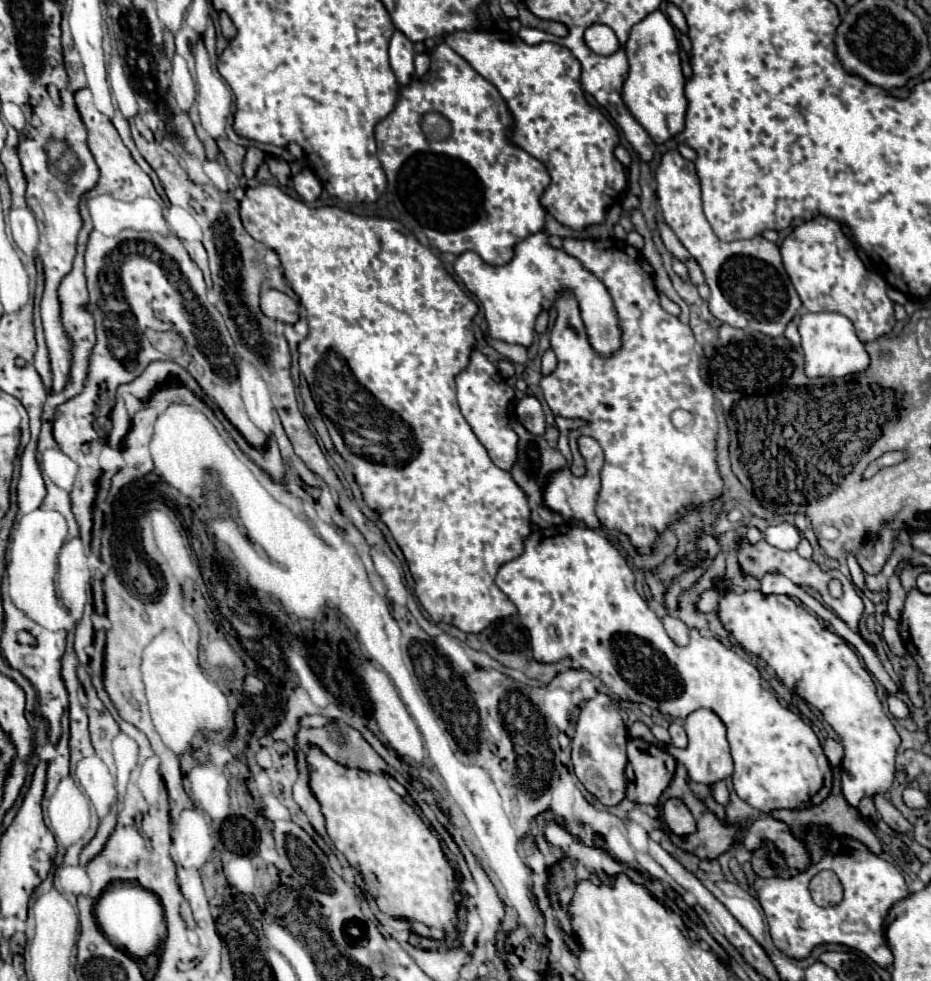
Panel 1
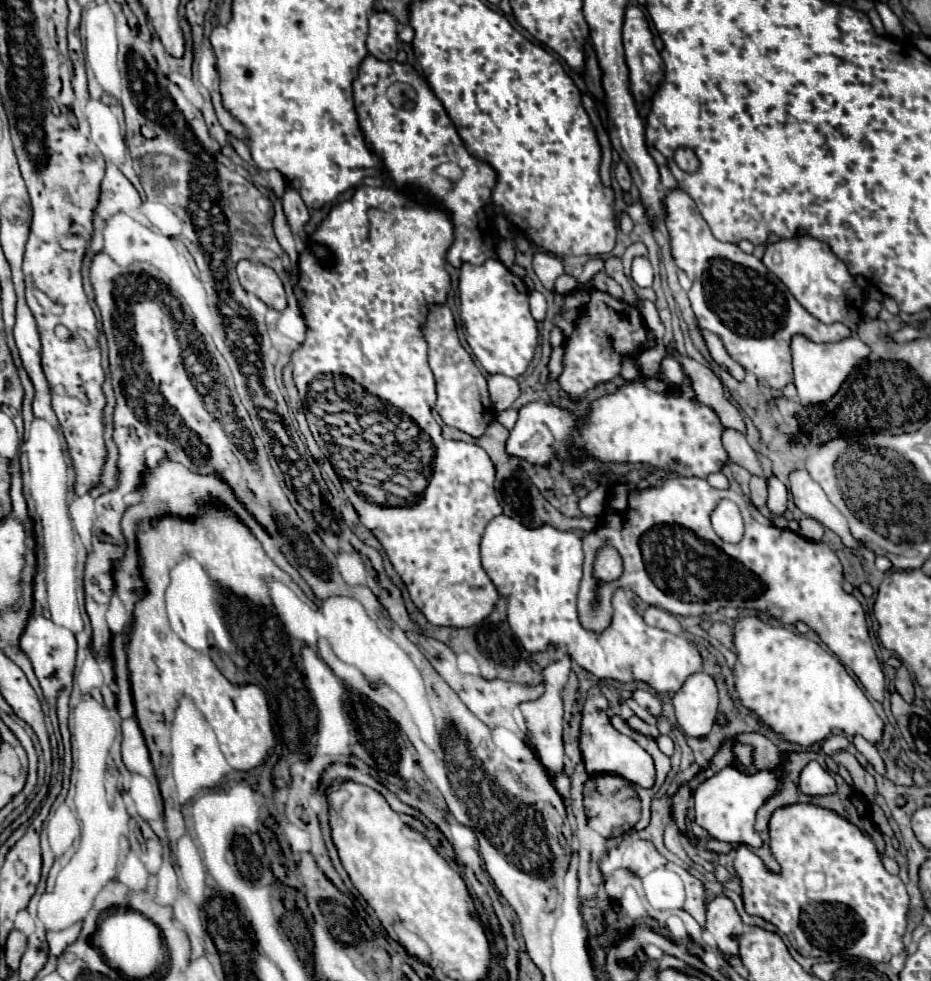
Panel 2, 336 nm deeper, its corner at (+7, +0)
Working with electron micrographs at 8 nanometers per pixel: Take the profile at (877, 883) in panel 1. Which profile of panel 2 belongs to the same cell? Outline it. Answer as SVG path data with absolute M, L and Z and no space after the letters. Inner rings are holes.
M796 804L776 810L770 818L768 832L772 854L776 854L782 868L780 874L768 872L764 862L746 846L736 848L734 870L740 880L744 908L750 916L760 916L774 924L802 956L822 956L822 952L832 956L832 952L836 952L866 958L870 962L890 962L892 956L902 954L908 892L900 876L886 872L880 854L868 836L836 812L814 804Z

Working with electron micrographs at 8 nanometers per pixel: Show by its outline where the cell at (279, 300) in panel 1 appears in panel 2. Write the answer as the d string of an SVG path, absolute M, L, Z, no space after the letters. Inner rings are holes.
M240 260L236 270L238 270L240 284L246 292L256 294L266 306L270 306L278 312L282 312L286 308L284 286L272 268L268 268L264 264Z

